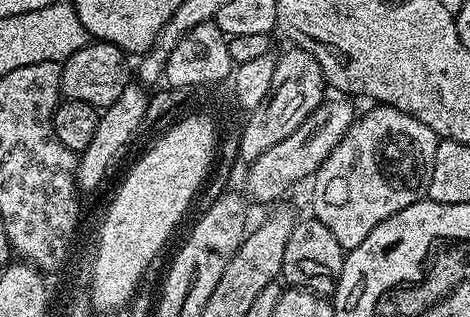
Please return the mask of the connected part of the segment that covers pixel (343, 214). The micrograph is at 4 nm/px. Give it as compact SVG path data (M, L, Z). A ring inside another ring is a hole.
M376 104L371 108L373 110L368 110L365 114L363 111L352 123L346 136L342 136L334 152L326 156L310 182L311 213L330 230L346 252L362 244L362 240L366 240L366 236L370 236L370 232L374 232L378 224L382 224L382 220L390 220L390 216L402 212L402 208L410 208L410 204L421 201L427 195L430 172L434 168L434 152L438 141L438 135L434 131L426 128L422 120L414 120L414 116L393 106Z

